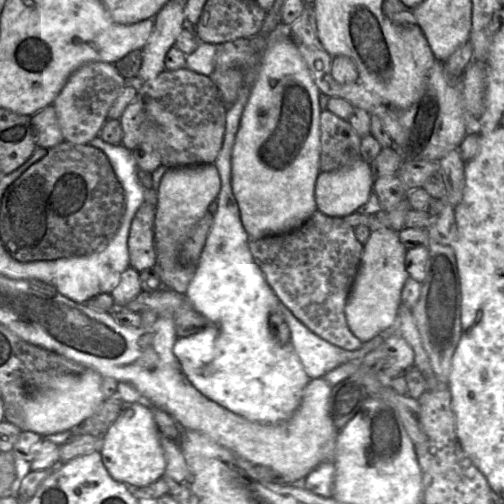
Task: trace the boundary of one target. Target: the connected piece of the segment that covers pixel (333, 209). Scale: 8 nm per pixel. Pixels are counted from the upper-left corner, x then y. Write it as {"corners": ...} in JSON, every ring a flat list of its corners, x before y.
{"corners":[[363,158,334,171,320,171,315,184,317,209,331,217,350,215,367,202,373,185,371,165]]}

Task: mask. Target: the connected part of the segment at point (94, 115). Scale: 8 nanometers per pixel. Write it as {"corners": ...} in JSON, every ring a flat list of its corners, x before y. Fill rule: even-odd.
{"corners":[[88,62,74,71,53,102,64,141,86,145,97,137,108,119,107,115,111,105,120,95,127,82,128,80,118,72,113,63]]}

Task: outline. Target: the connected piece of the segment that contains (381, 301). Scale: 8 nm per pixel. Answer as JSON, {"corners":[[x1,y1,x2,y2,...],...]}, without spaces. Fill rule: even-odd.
{"corners":[[385,226,373,230,364,245,358,272,345,306,347,324,363,343,381,334,395,321,402,303,404,284,410,277,405,266,407,251,399,239,399,233]]}

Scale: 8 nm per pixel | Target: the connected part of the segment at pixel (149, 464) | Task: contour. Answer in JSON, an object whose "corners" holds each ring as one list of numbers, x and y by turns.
{"corners":[[145,399,126,404,102,439,101,457,109,475,129,488,147,486,160,479,165,472,165,456,160,444,160,431]]}

